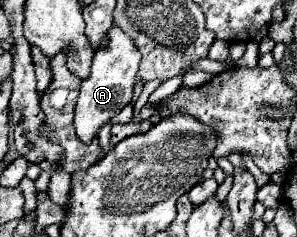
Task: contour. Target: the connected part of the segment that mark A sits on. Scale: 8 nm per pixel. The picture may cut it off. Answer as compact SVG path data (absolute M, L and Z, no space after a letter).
M112 26L108 30L108 44L94 52L90 76L86 80L82 80L82 86L80 86L74 128L82 142L92 140L92 136L96 136L98 128L102 124L106 124L110 118L114 118L132 100L132 86L136 82L136 72L138 72L140 60L142 60L142 54L136 50L134 40L122 28Z

